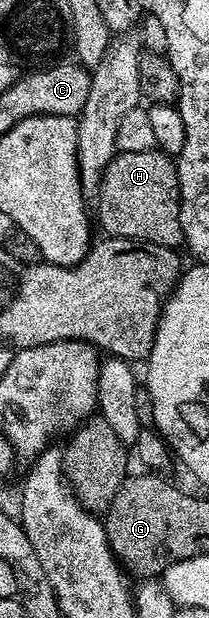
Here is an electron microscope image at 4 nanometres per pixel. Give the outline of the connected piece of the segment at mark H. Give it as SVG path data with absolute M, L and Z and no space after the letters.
M154 148L147 152L118 152L113 155L111 164L107 164L107 168L101 177L101 186L97 190L95 199L97 205L97 214L95 210L95 218L101 221L101 226L106 235L115 238L133 238L136 242L150 242L151 244L159 244L160 246L168 246L177 248L182 245L185 233L181 227L181 193L179 192L179 180L177 179L177 164L170 155L162 154L160 150Z

